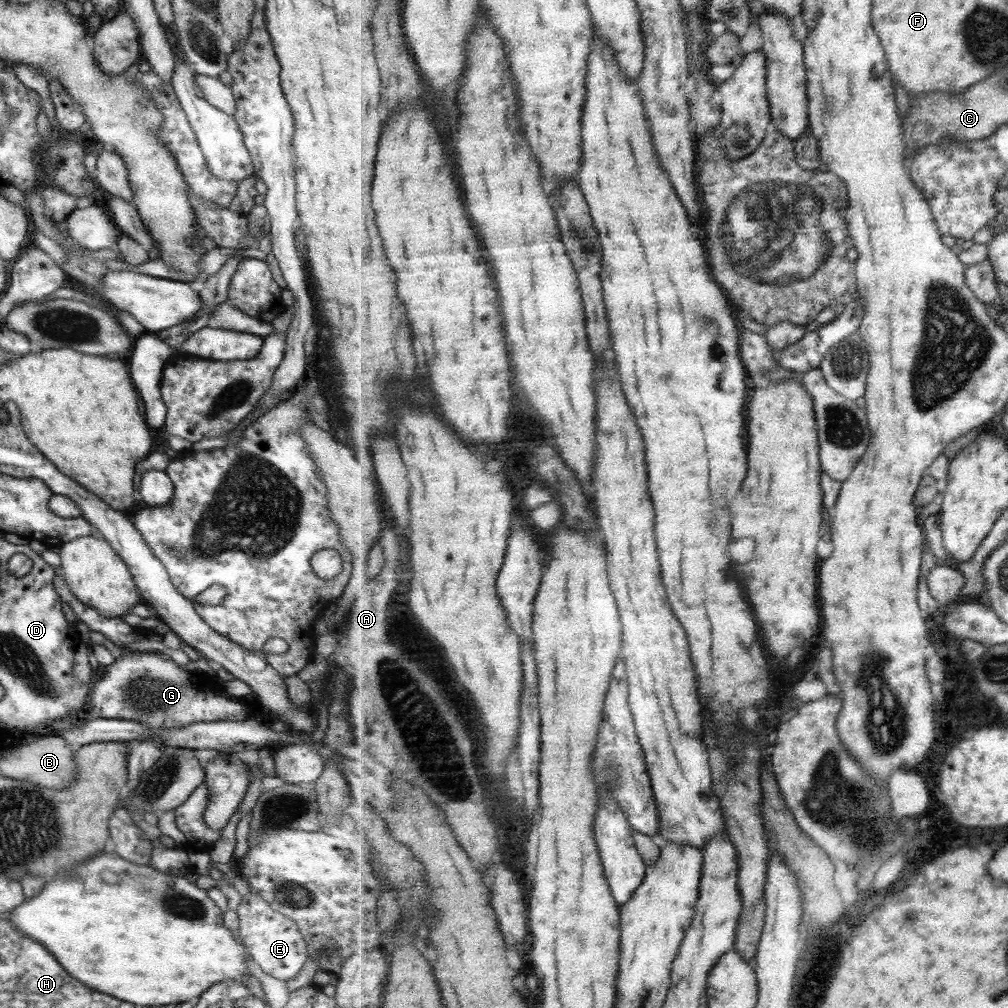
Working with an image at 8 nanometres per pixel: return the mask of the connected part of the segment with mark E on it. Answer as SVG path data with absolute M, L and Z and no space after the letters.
M251 892L240 897L240 903L234 911L242 944L249 956L265 974L277 980L291 980L308 958L306 940L295 921L275 912L262 898Z

